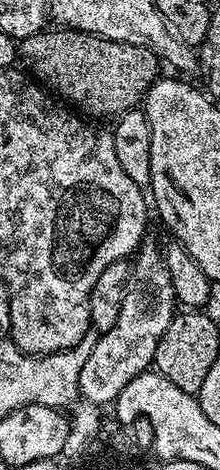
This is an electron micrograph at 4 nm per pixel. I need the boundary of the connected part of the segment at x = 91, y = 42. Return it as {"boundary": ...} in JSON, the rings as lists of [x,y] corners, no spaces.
{"boundary":[[[43,30],[34,36],[23,35],[16,44],[17,55],[34,71],[32,76],[37,83],[49,89],[59,101],[87,117],[118,118],[123,112],[137,109],[159,79],[158,57],[129,39],[110,40],[106,36],[92,36],[89,32],[73,30],[54,31],[58,32]]]}

